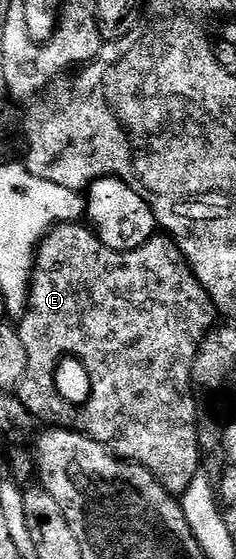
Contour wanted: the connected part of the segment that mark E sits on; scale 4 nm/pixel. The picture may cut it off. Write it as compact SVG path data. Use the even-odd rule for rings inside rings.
M75 222L73 224L58 224L50 229L42 238L37 252L34 253L34 274L30 282L30 298L21 320L17 321L16 327L20 334L20 342L28 350L28 370L22 383L16 389L16 395L20 403L30 411L35 421L47 420L45 423L59 428L75 428L83 432L85 436L91 436L96 442L100 442L111 454L119 460L128 460L132 464L139 464L147 468L160 483L174 496L181 497L188 490L192 478L200 472L200 453L198 450L198 426L200 411L198 404L194 401L195 385L192 383L194 374L194 355L198 352L198 346L211 328L215 327L216 309L212 298L204 290L204 286L198 281L186 257L178 249L178 245L166 234L155 234L144 246L140 246L131 252L113 252L98 237L97 232L91 230L85 223ZM73 358L81 362L84 370L88 370L88 378L92 382L90 400L77 408L60 398L54 381L54 371L57 370L59 362L64 359Z

